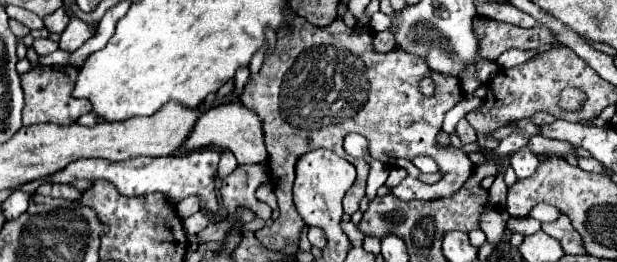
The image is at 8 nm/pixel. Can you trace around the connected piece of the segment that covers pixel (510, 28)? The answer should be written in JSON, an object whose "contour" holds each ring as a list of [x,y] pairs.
{"contour":[[[474,17],[474,33],[478,37],[478,57],[486,61],[496,61],[504,51],[518,47],[518,49],[542,49],[548,43],[554,43],[554,33],[546,27],[532,27],[532,29],[522,29],[510,23],[500,23],[494,19],[484,19],[484,17]]]}

